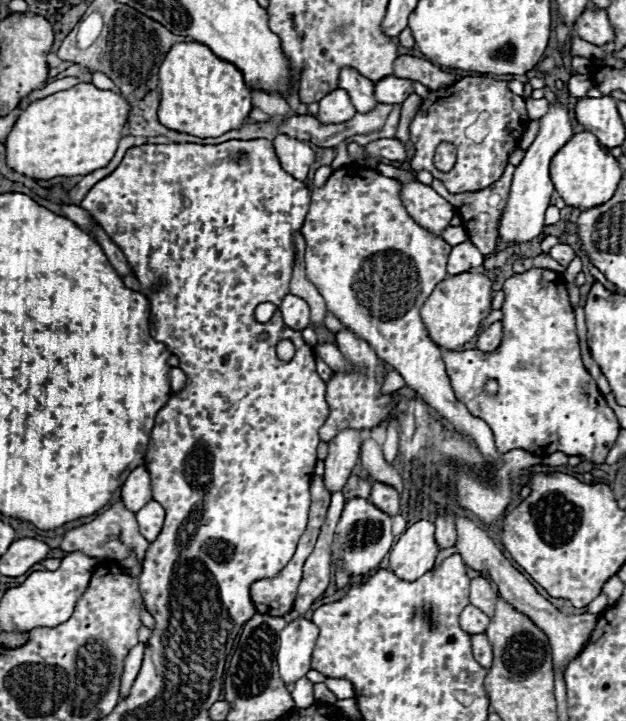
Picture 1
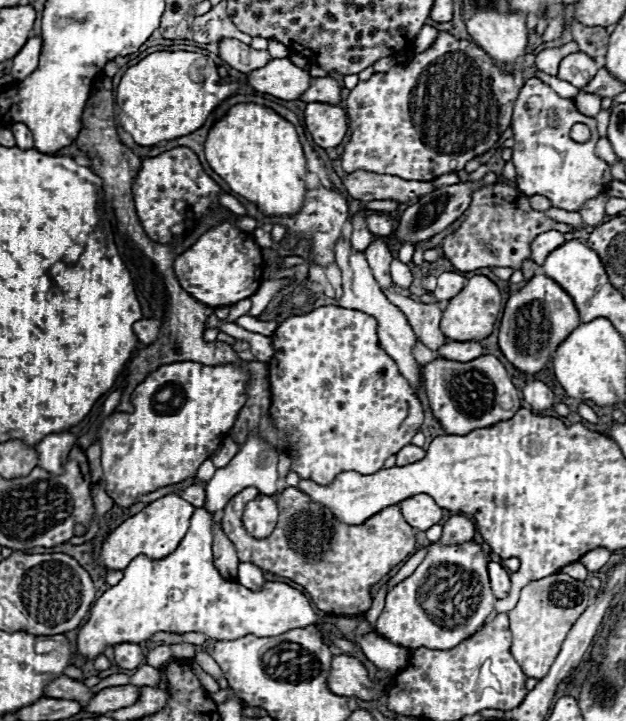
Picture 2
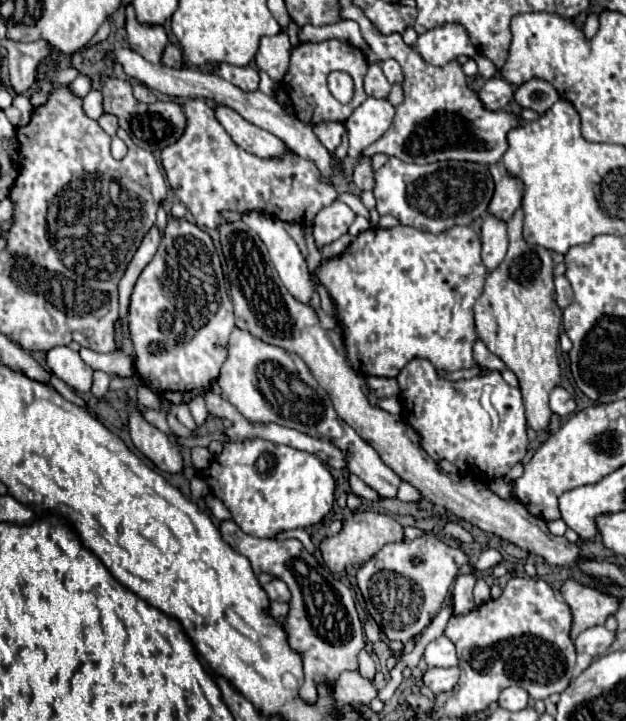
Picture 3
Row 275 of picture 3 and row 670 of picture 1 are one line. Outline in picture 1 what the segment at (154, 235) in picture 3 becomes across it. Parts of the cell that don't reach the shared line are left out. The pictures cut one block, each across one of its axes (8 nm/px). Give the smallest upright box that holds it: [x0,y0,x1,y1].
[120,644,146,700]

